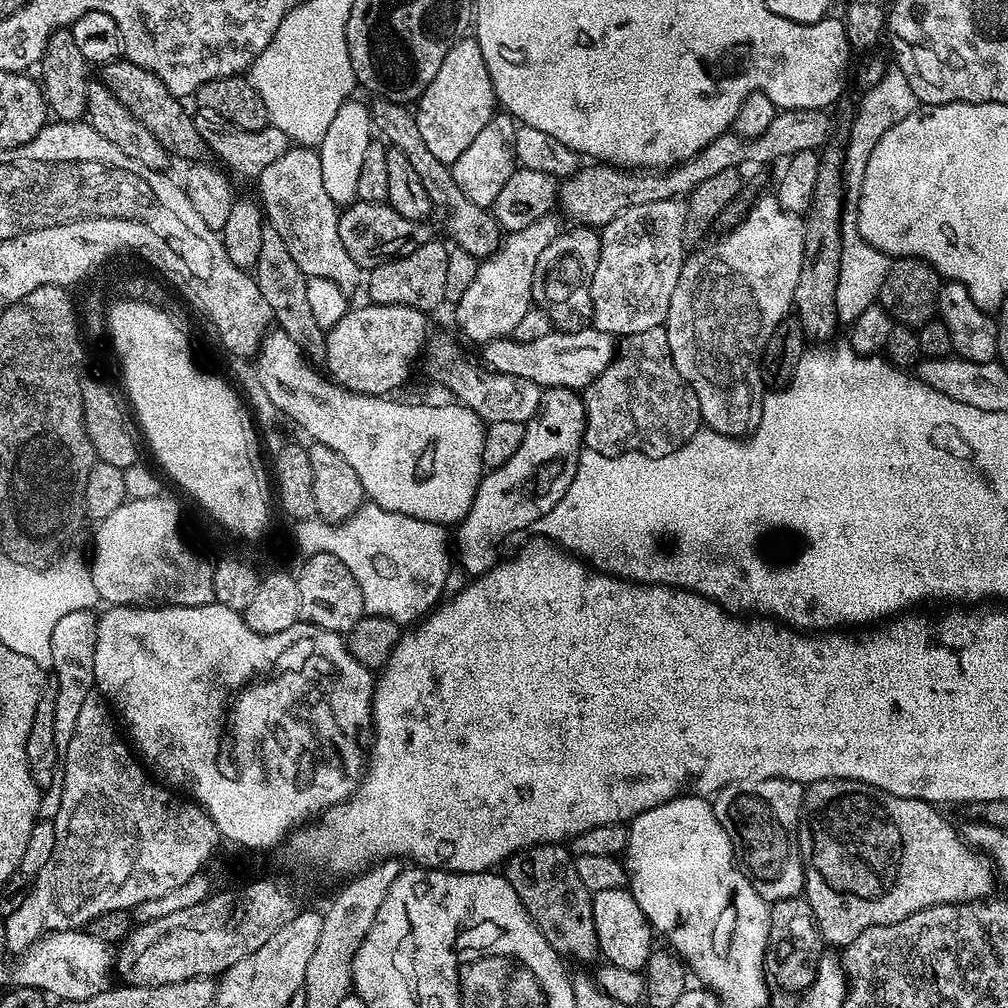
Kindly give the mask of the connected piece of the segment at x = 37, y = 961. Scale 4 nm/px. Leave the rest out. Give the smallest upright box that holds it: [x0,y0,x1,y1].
[16,930,114,1001]

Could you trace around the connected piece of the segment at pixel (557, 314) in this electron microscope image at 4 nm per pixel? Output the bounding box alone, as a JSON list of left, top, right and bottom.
[532,226,600,332]

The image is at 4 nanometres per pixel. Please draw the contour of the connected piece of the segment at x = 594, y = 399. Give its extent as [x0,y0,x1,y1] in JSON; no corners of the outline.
[582,326,702,457]

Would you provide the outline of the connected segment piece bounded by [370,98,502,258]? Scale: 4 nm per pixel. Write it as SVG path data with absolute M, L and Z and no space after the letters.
M376 98L371 101L370 111L372 114L372 126L377 133L383 136L391 147L402 150L406 158L414 166L414 171L418 173L418 178L422 182L426 194L430 194L433 205L437 209L444 211L444 216L448 219L448 232L452 235L451 243L455 247L466 250L466 254L474 254L478 258L493 256L500 248L502 239L502 229L496 223L496 217L489 209L482 206L474 206L466 194L462 194L462 189L458 187L458 182L454 182L454 174L449 165L438 162L434 154L430 154L422 133L418 131L418 122L411 107L405 106L399 100L385 100Z

